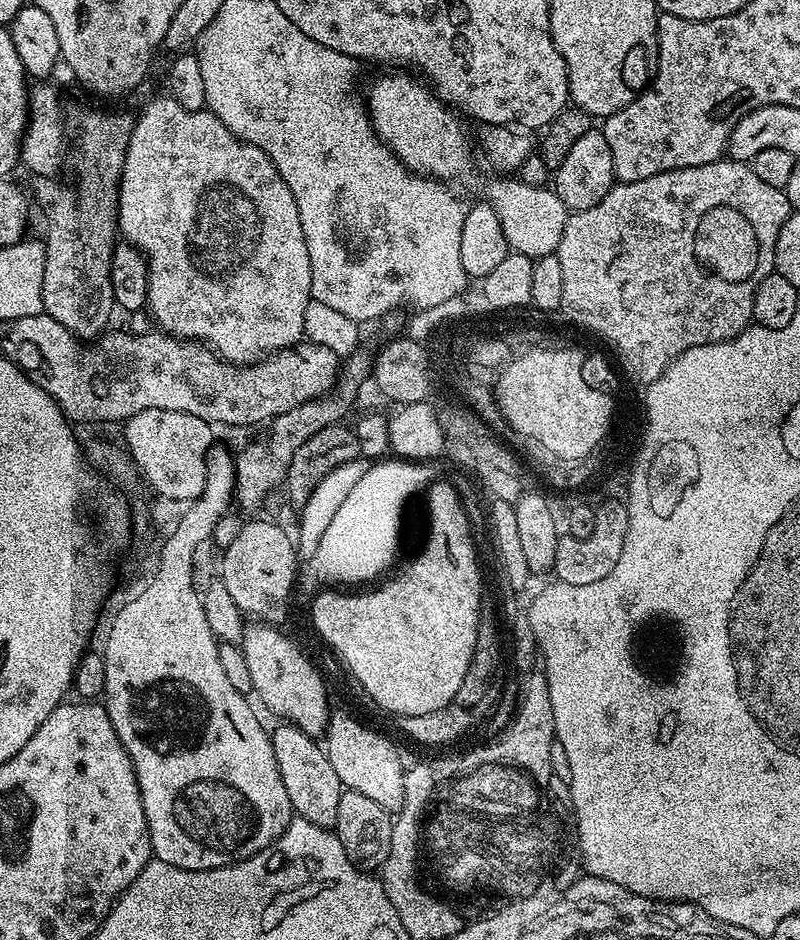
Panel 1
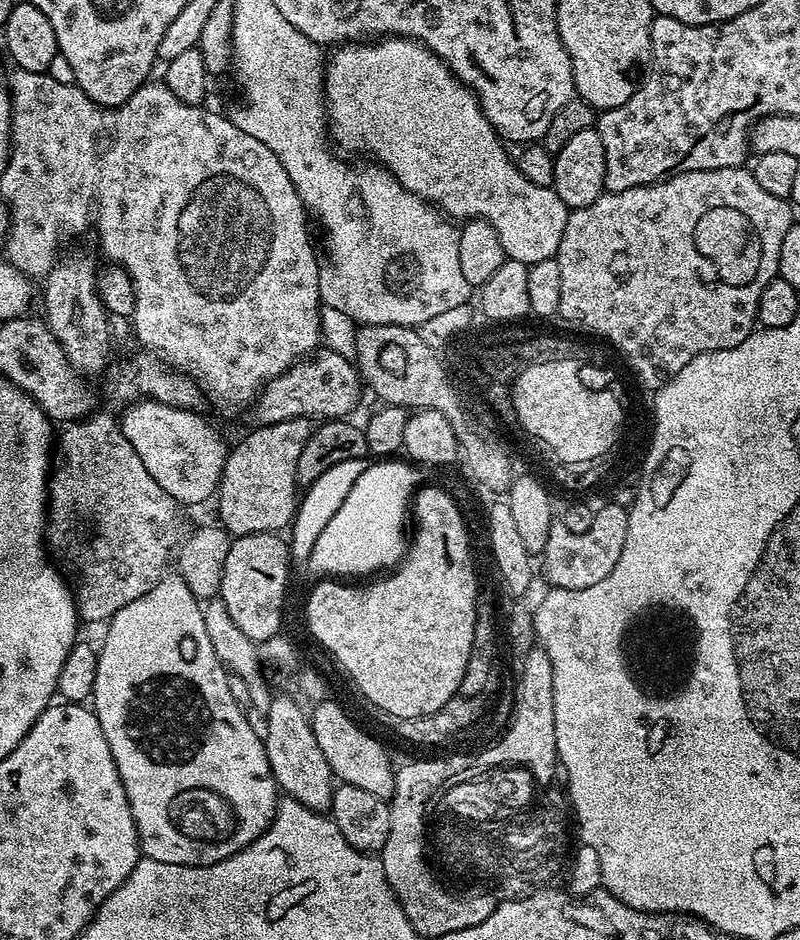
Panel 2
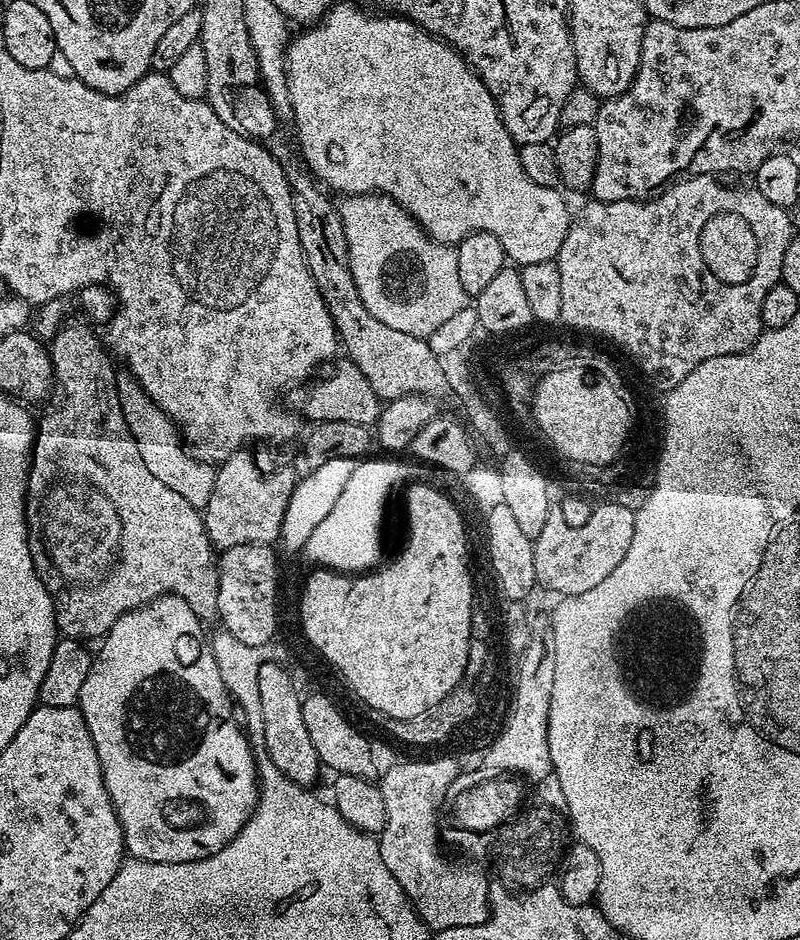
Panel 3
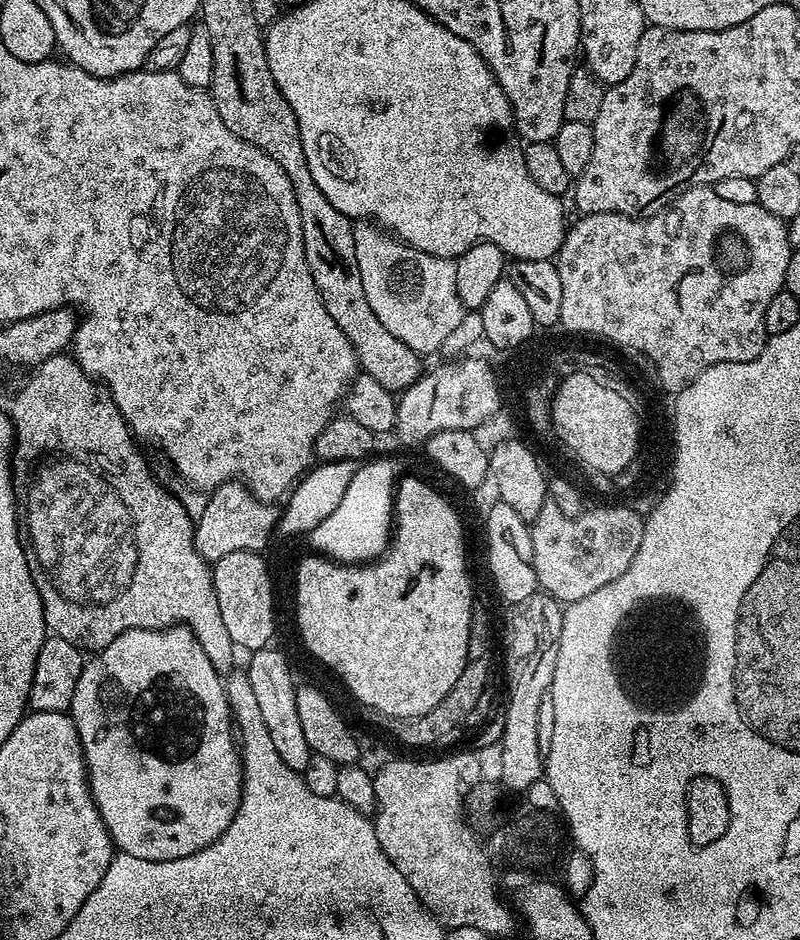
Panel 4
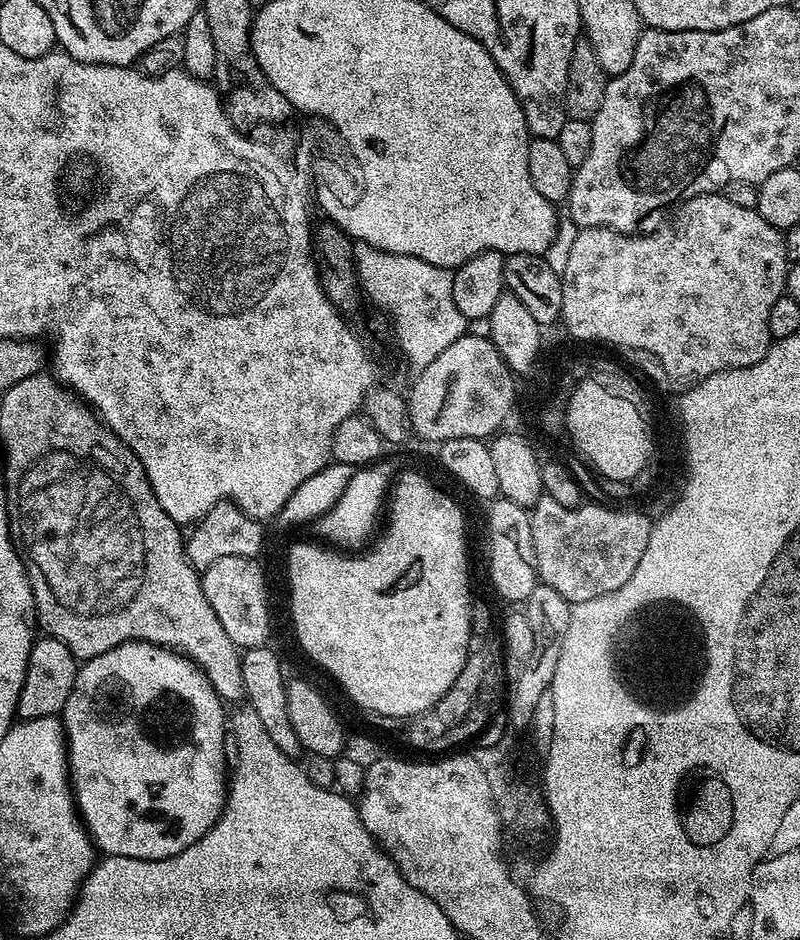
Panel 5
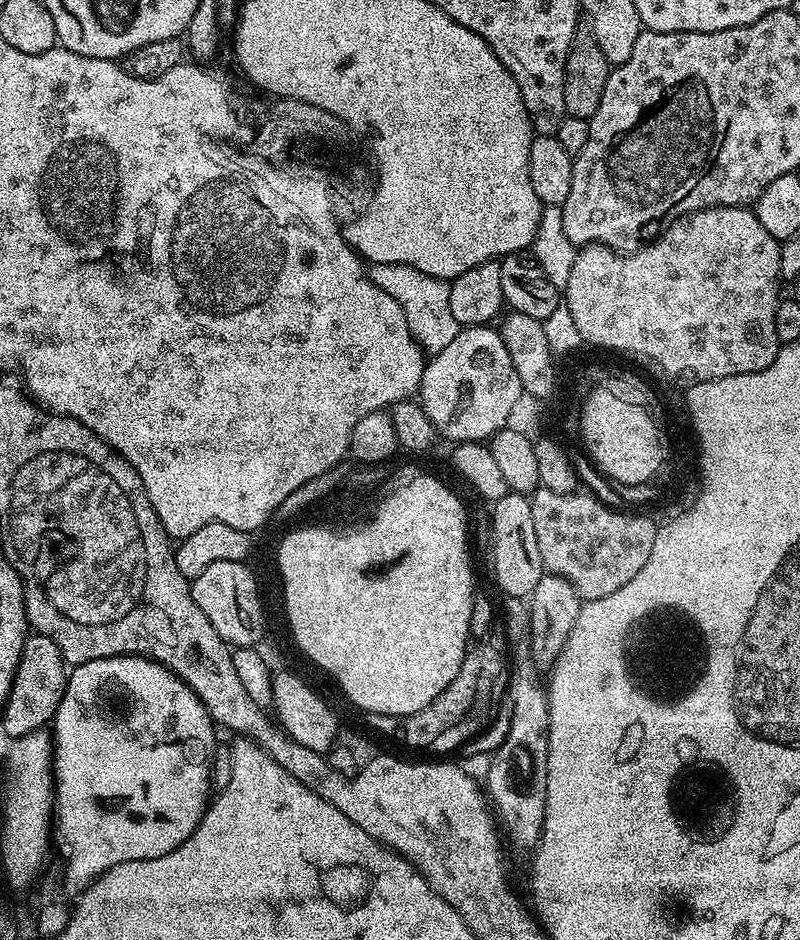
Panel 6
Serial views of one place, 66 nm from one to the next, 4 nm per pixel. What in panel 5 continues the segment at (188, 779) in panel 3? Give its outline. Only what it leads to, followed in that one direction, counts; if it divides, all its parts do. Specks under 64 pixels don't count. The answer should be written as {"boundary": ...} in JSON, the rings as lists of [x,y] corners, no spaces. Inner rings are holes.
{"boundary":[[[131,640],[125,644],[106,650],[106,654],[98,654],[98,658],[83,661],[76,669],[74,690],[70,690],[70,698],[66,698],[66,706],[62,713],[62,723],[68,750],[68,770],[72,795],[76,801],[78,815],[88,830],[88,835],[97,849],[101,848],[104,856],[125,856],[139,860],[161,860],[182,854],[198,838],[202,838],[216,825],[224,809],[226,799],[226,765],[223,758],[223,734],[226,731],[225,705],[213,691],[208,679],[194,661],[187,656],[173,652],[170,648],[157,648],[141,640]]]}

